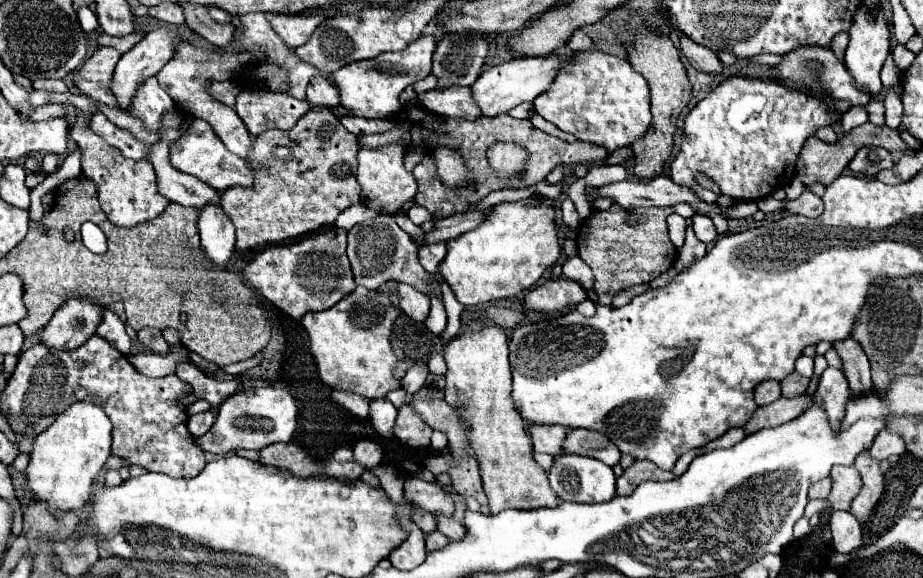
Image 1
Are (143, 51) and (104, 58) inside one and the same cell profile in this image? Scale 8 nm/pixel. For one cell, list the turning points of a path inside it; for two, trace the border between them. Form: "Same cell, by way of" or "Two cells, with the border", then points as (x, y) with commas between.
Two cells, with the border (118, 106), (117, 98), (112, 92), (110, 84), (114, 77), (115, 67), (122, 56)

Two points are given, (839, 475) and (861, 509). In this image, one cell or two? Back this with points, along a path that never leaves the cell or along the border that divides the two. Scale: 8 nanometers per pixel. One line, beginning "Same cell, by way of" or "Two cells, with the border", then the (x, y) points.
Two cells, with the border (849, 512), (852, 502), (862, 489), (861, 474), (854, 466)

